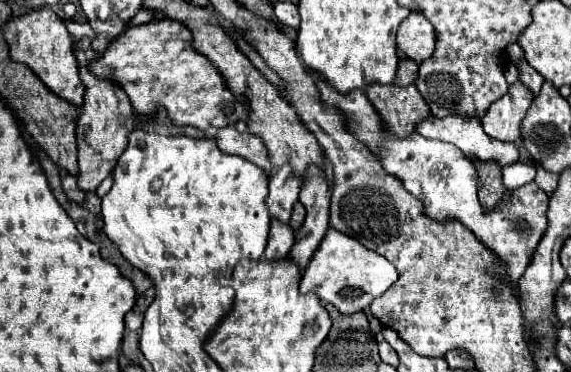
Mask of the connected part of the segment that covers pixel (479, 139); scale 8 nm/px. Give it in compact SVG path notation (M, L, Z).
M431 115L429 119L423 119L421 125L417 125L417 133L427 139L453 143L467 157L475 155L481 161L497 161L499 165L507 165L519 159L517 145L487 137L479 117L449 115L445 119L437 119Z

